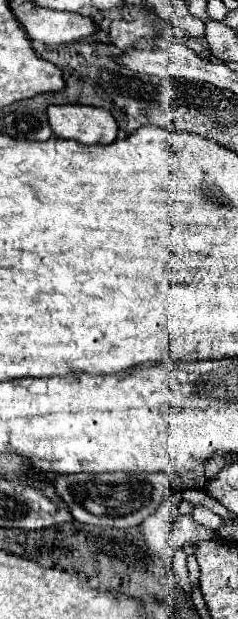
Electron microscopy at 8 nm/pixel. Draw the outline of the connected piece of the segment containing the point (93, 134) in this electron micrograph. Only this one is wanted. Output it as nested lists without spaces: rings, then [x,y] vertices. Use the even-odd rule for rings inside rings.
[[[50,105],[48,123],[56,137],[74,139],[84,145],[108,145],[118,133],[114,117],[94,105]]]

